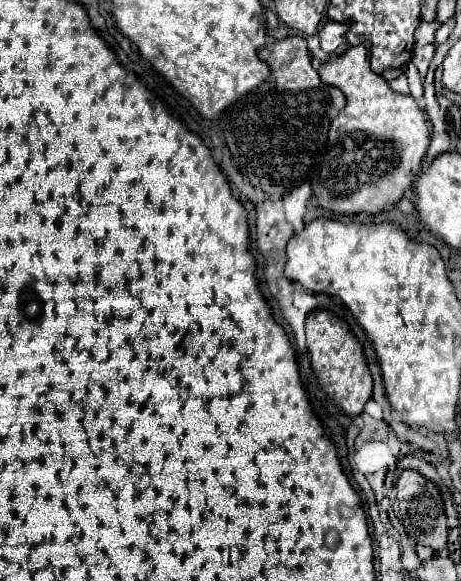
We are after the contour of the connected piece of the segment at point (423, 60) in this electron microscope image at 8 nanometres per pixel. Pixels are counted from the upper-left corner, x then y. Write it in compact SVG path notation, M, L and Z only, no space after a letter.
M435 40L433 44L423 46L423 48L415 48L415 52L413 52L411 62L417 66L421 78L425 78L425 74L427 74L427 68L429 68L429 62L431 62L431 58L433 58L433 54L435 54L435 46L437 46L437 44L441 44L441 42Z

